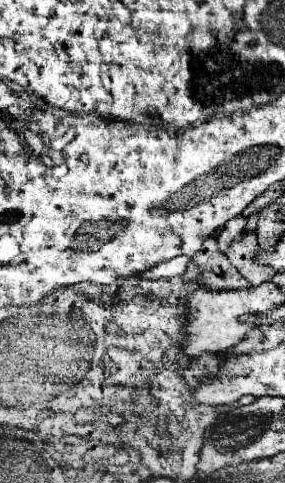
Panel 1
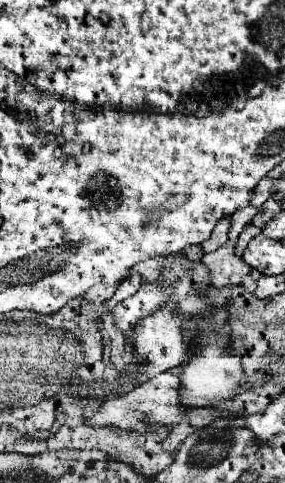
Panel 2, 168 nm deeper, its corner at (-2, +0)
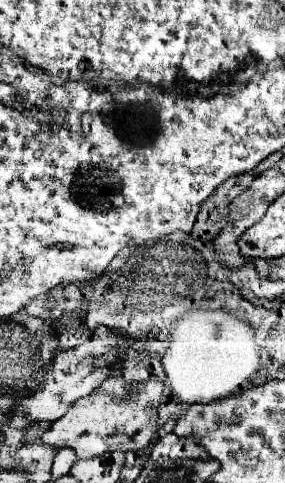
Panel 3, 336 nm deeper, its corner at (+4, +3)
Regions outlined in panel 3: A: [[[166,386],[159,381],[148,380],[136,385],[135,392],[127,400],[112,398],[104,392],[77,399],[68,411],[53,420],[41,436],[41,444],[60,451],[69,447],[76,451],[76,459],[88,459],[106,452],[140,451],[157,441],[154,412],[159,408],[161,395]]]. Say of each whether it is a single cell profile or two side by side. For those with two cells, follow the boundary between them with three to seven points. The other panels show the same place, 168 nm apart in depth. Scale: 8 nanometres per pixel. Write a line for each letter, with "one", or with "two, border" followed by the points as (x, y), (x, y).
A: one

